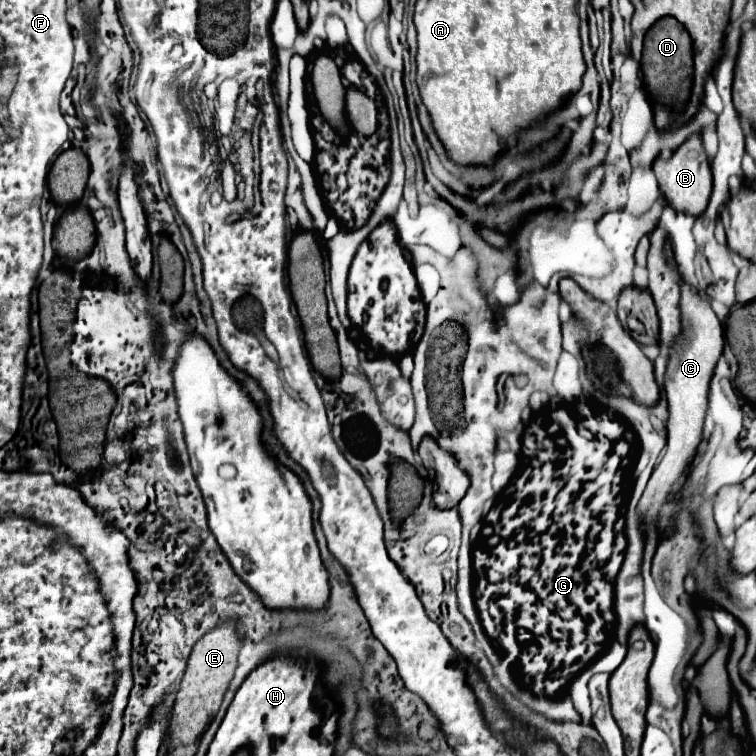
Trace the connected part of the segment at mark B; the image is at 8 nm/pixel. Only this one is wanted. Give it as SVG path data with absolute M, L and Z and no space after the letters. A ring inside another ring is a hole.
M700 135L690 137L676 153L672 153L670 159L658 157L652 169L654 169L656 181L658 181L662 193L672 209L692 215L692 217L700 217L706 211L710 193L712 193L712 171L710 171Z

